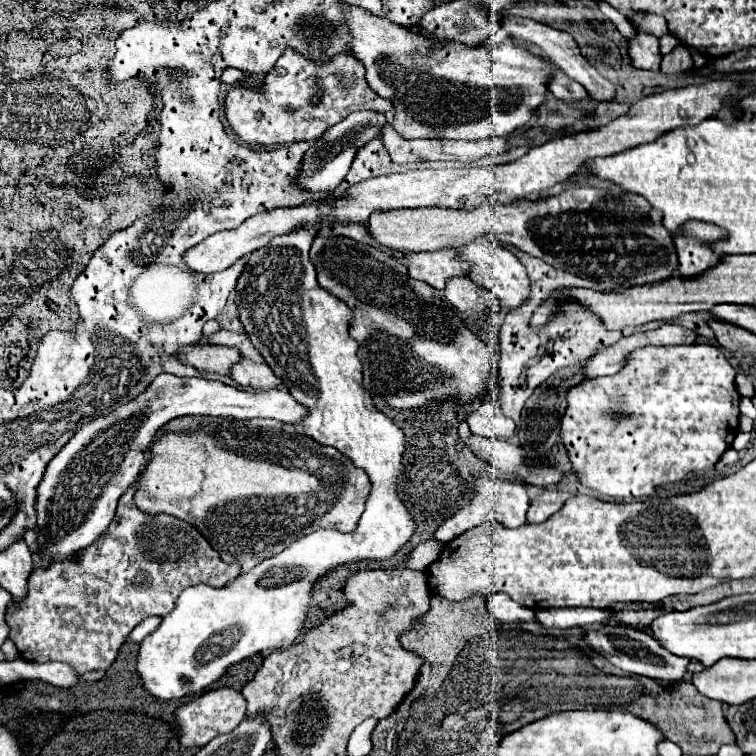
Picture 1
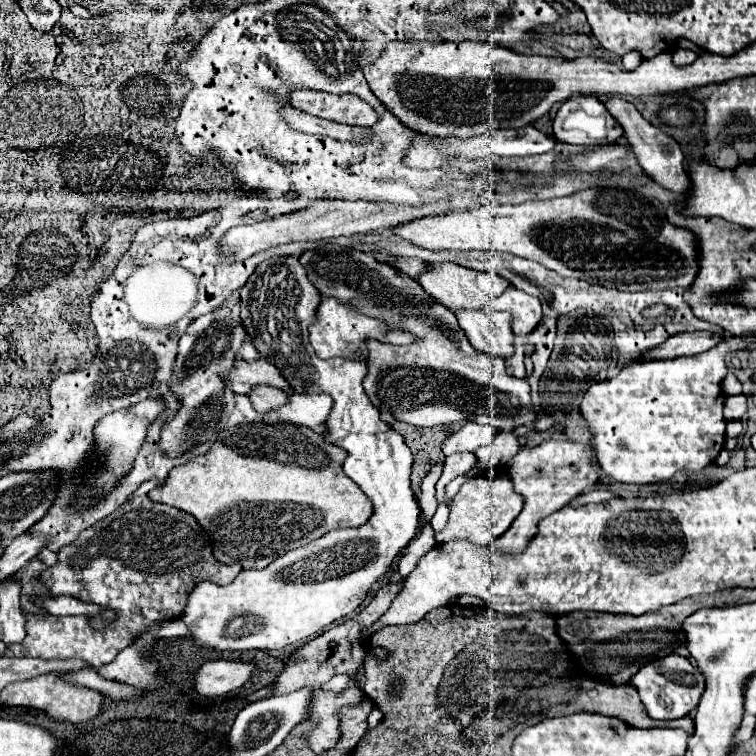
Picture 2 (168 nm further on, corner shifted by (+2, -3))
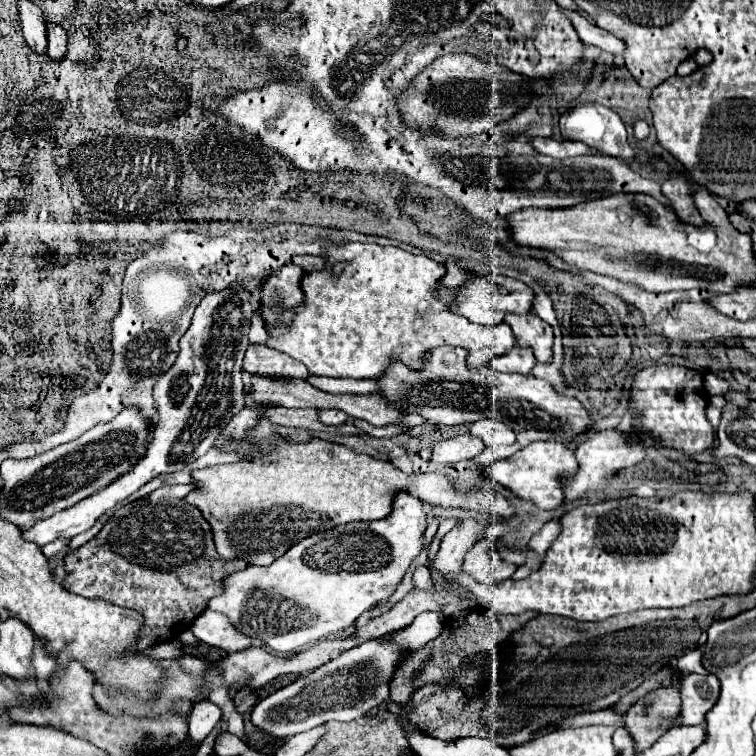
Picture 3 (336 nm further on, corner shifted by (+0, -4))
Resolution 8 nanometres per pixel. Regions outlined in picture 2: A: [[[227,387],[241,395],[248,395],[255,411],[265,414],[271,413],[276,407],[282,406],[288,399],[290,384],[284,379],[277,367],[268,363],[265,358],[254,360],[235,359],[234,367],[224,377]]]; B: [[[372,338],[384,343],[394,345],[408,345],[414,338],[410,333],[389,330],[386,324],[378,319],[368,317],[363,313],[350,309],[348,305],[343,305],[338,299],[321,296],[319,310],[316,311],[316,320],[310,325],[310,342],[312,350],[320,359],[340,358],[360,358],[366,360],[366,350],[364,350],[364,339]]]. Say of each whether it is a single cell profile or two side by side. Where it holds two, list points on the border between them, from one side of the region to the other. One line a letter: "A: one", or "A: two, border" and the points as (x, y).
A: two, border (287, 391), (277, 386), (262, 383), (256, 385), (249, 394)
B: one

